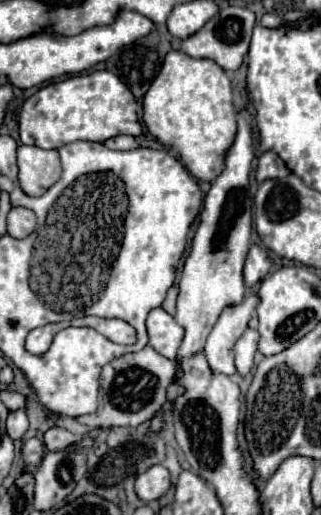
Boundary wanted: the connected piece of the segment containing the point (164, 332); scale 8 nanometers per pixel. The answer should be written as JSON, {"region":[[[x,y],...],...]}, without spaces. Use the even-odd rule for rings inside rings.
{"region":[[[156,307],[150,311],[148,335],[150,335],[150,347],[154,347],[160,355],[168,359],[176,359],[176,351],[182,343],[184,329],[162,307]]]}

